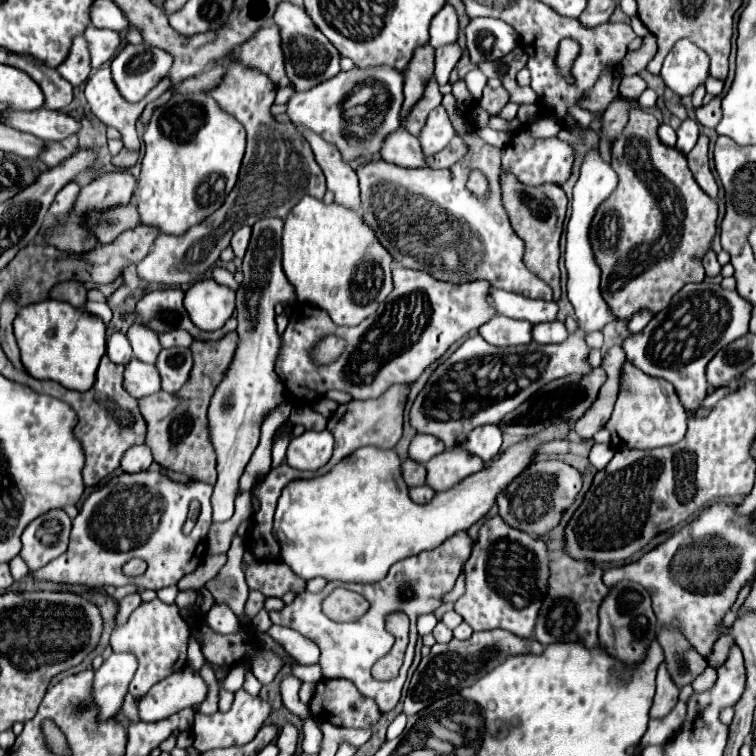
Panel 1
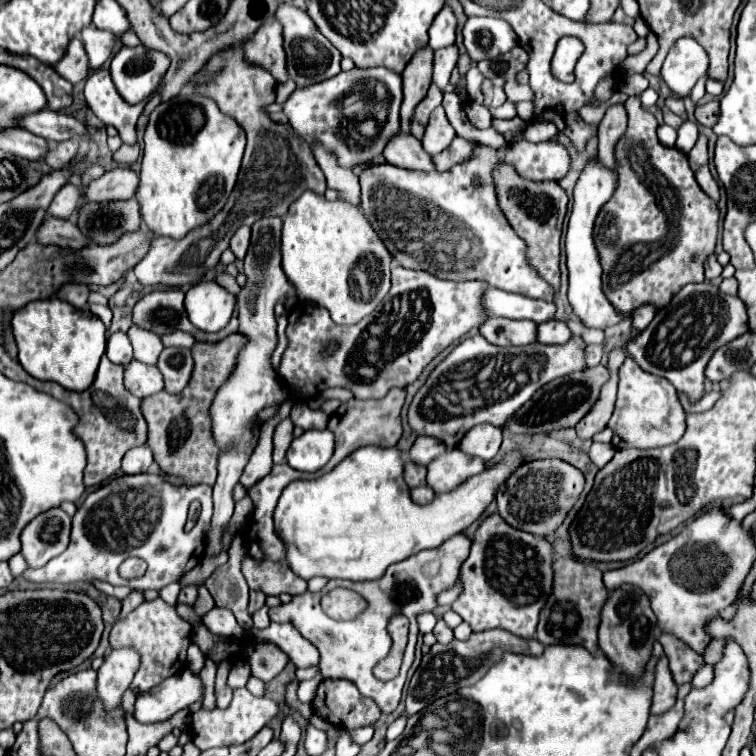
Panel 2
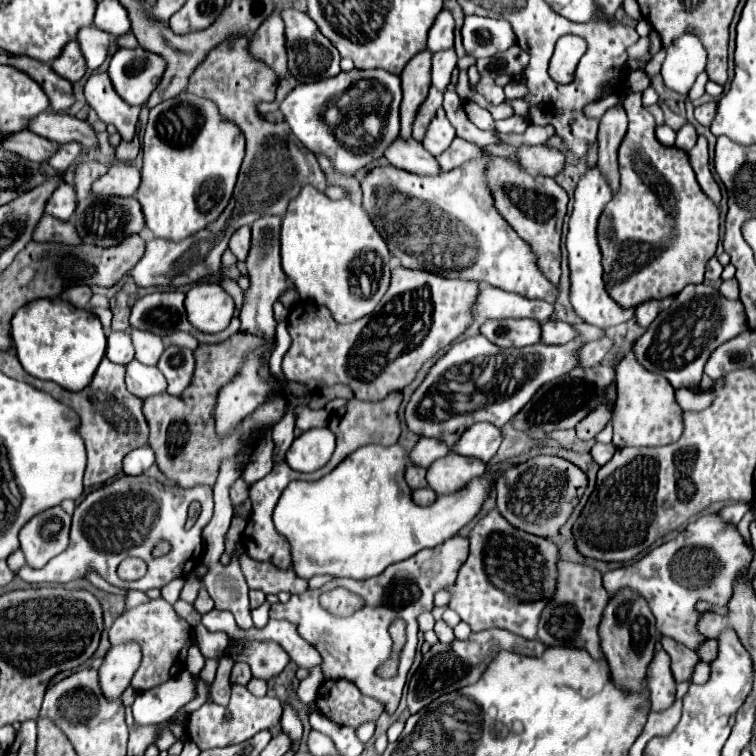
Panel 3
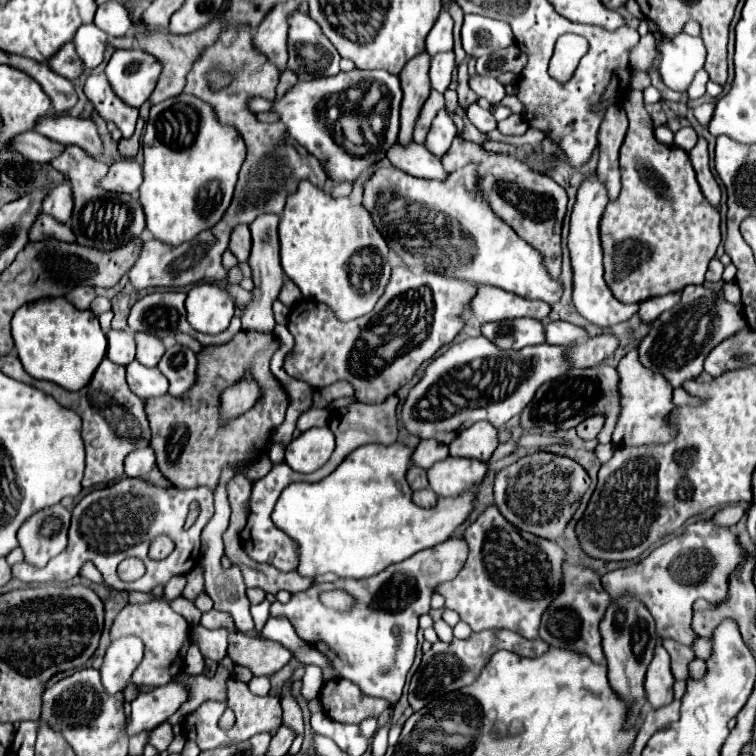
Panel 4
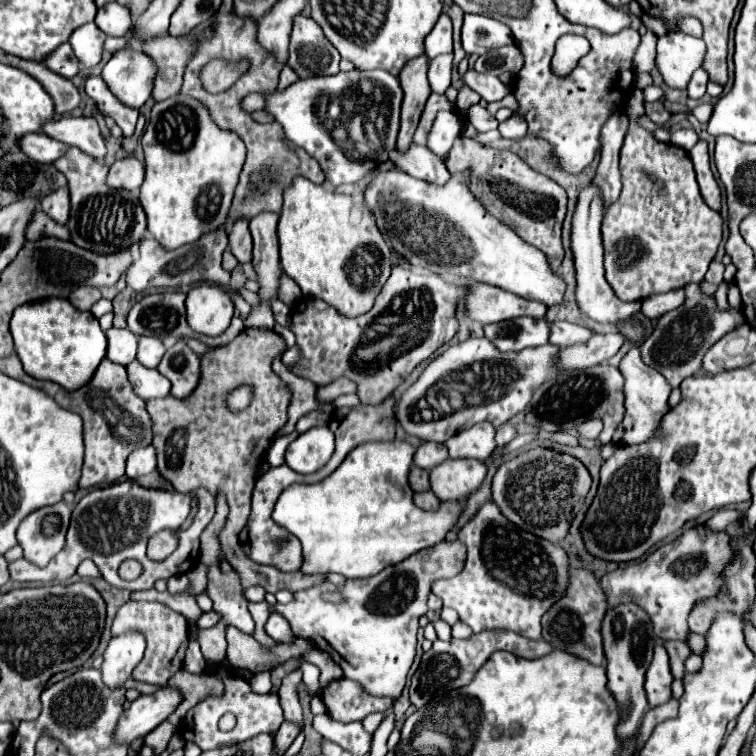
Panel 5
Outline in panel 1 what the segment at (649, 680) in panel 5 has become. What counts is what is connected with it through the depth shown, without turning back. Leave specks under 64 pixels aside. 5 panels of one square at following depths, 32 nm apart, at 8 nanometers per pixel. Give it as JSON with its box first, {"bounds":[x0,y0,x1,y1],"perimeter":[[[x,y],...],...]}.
{"bounds":[650,662,678,718],"perimeter":[[[662,662],[658,666],[658,674],[656,674],[656,696],[654,696],[654,704],[650,708],[650,716],[652,718],[662,718],[666,716],[678,702],[678,686],[672,682],[666,664]]]}

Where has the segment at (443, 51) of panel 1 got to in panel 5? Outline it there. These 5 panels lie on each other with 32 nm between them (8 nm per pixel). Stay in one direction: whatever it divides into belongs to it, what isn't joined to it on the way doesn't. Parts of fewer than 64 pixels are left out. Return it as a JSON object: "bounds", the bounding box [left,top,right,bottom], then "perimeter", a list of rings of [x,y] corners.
{"bounds":[428,54,452,94],"perimeter":[[[452,54],[450,56],[438,56],[430,62],[428,68],[428,82],[432,92],[444,94],[450,88],[450,72],[452,72]]]}

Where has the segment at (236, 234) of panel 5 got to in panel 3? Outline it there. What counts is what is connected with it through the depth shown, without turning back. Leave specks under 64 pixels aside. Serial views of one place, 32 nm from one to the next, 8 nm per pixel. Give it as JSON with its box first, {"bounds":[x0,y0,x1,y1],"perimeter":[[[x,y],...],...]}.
{"bounds":[230,226,251,260],"perimeter":[[[249,226],[238,228],[230,238],[230,250],[238,260],[246,260],[251,246],[251,229]]]}

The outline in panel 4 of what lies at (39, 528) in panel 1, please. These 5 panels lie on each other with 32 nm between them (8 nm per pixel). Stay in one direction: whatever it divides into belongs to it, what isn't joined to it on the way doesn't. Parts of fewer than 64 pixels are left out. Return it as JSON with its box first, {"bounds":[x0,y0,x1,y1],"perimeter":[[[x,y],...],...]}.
{"bounds":[18,504,70,568],"perimeter":[[[62,504],[44,508],[30,516],[18,530],[18,542],[24,550],[24,560],[38,568],[46,566],[66,548],[68,526],[70,510]]]}

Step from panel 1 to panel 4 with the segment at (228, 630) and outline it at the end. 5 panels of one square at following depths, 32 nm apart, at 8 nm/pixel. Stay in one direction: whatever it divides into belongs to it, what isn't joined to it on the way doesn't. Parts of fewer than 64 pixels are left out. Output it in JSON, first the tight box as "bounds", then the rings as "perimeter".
{"bounds":[200,610,228,628],"perimeter":[[[210,610],[210,612],[202,614],[200,622],[202,622],[202,626],[204,626],[204,628],[220,628],[220,626],[228,624],[228,616],[226,616],[224,612],[216,612],[216,610]]]}

